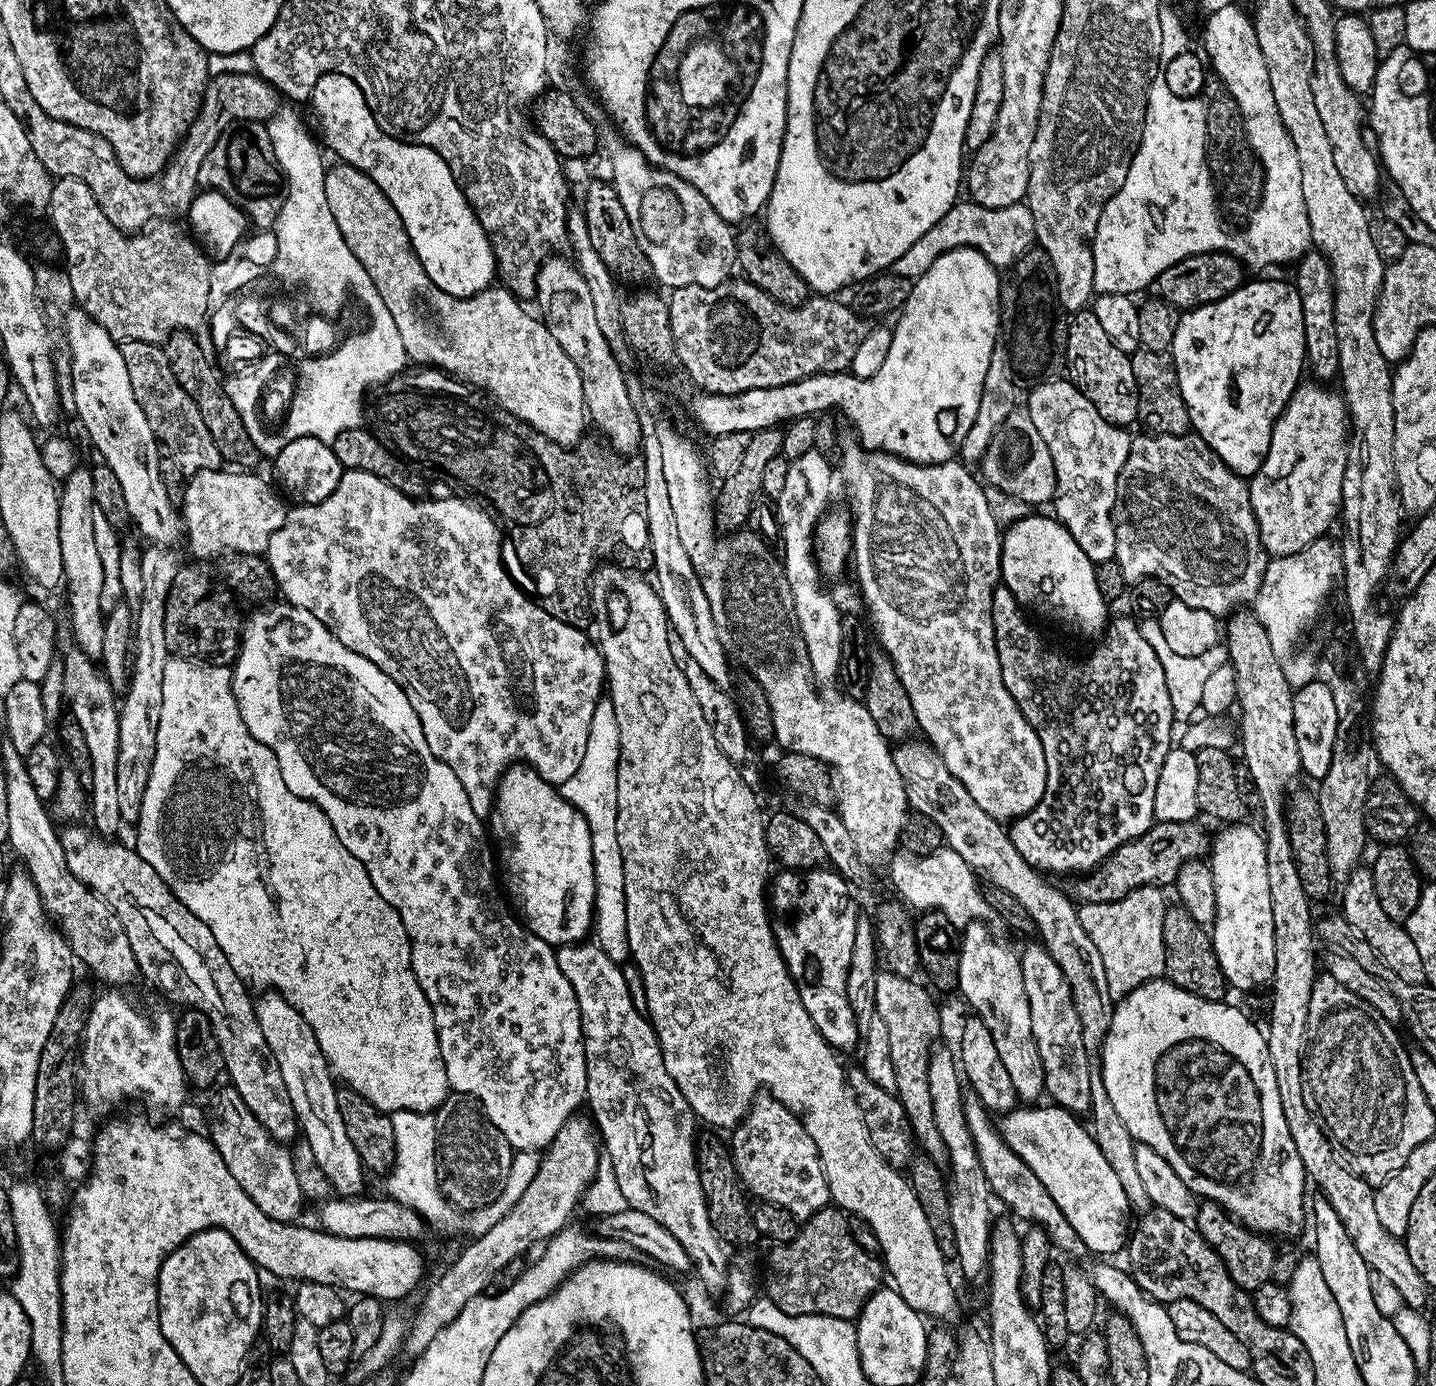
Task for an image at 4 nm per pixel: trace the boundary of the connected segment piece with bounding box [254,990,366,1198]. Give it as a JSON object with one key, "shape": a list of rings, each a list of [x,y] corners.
{"shape":[[[264,990],[259,995],[254,1000],[258,1026],[262,1026],[266,1046],[270,1046],[274,1058],[278,1058],[278,1070],[282,1070],[282,1078],[286,1081],[286,1090],[290,1094],[288,1101],[294,1106],[299,1131],[310,1146],[310,1150],[314,1150],[314,1158],[318,1158],[318,1166],[322,1166],[322,1174],[326,1174],[333,1189],[341,1197],[359,1197],[365,1191],[363,1188],[366,1169],[358,1158],[358,1150],[354,1150],[354,1142],[350,1142],[350,1134],[346,1134],[346,1126],[342,1123],[342,1110],[338,1106],[336,1097],[338,1084],[322,1054],[322,1046],[318,1046],[318,1038],[314,1038],[314,1030],[310,1030],[306,1018],[302,1018],[300,1011],[281,993],[275,990]]]}

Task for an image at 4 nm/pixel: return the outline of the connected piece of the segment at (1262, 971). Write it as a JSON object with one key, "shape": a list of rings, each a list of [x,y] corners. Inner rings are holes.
{"shape":[[[1241,822],[1221,827],[1221,832],[1217,836],[1215,833],[1210,840],[1210,857],[1212,856],[1210,867],[1214,878],[1214,898],[1216,899],[1216,920],[1210,925],[1210,935],[1214,954],[1218,958],[1218,966],[1222,970],[1225,981],[1231,987],[1233,984],[1240,992],[1252,992],[1255,988],[1267,989],[1272,983],[1272,975],[1274,974],[1274,914],[1270,914],[1270,882],[1266,878],[1266,846],[1264,845],[1263,835],[1257,829],[1255,832],[1250,825],[1251,823]]]}

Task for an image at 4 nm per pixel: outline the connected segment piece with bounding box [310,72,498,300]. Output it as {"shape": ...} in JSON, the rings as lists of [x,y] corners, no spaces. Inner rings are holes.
{"shape":[[[328,72],[318,78],[310,97],[311,104],[322,128],[320,136],[325,140],[325,147],[328,146],[341,163],[350,164],[366,174],[386,194],[387,200],[402,219],[403,228],[410,238],[416,257],[422,262],[427,276],[440,290],[465,300],[467,296],[477,296],[497,279],[496,253],[492,250],[492,243],[488,241],[484,227],[472,213],[472,207],[466,202],[454,174],[450,174],[450,168],[436,151],[421,144],[406,143],[386,134],[378,126],[361,87],[348,75]]]}

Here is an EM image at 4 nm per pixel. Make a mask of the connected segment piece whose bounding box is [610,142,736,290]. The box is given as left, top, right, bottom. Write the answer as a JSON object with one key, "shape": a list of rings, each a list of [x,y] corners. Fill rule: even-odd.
{"shape":[[[621,143],[621,148],[616,148],[612,152],[612,176],[610,175],[610,183],[616,189],[616,196],[622,202],[622,207],[626,210],[626,215],[630,218],[630,226],[634,230],[634,238],[638,242],[638,246],[642,246],[642,254],[646,254],[646,258],[652,267],[651,275],[656,276],[656,280],[660,284],[665,284],[668,290],[681,288],[682,286],[718,286],[724,283],[733,275],[734,265],[736,264],[736,232],[733,225],[729,221],[724,220],[714,210],[714,206],[710,206],[710,202],[706,202],[706,198],[696,189],[690,182],[686,182],[682,178],[678,178],[669,172],[663,172],[661,168],[655,168],[645,156],[639,152],[631,144]]]}

